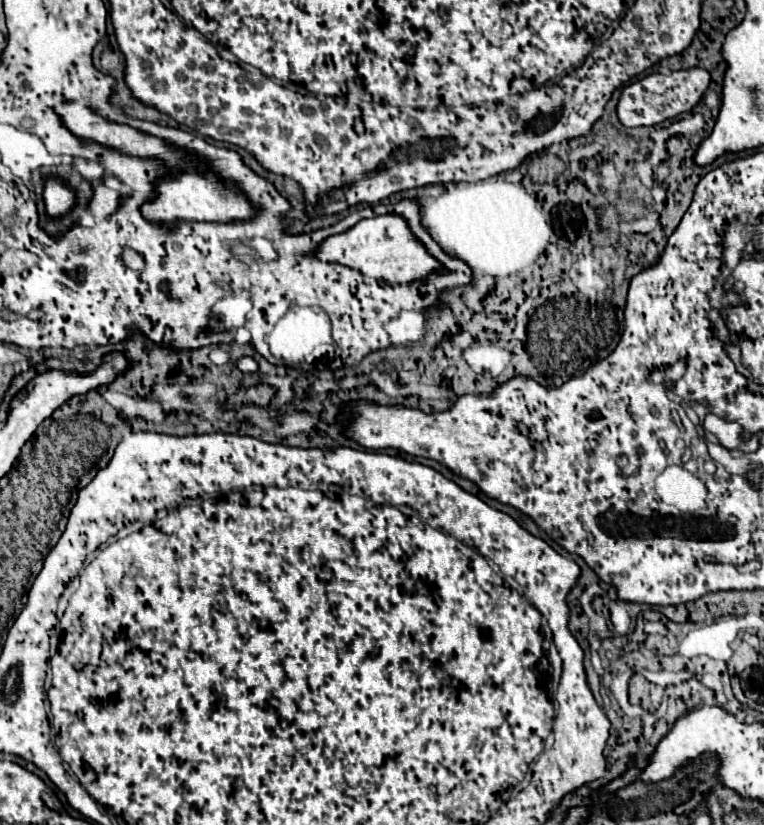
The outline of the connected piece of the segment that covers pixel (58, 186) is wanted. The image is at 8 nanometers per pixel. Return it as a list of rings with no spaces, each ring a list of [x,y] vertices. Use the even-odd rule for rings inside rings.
[[[48,179],[44,185],[44,203],[50,215],[58,217],[62,213],[68,213],[74,205],[74,193],[62,185],[58,179]]]

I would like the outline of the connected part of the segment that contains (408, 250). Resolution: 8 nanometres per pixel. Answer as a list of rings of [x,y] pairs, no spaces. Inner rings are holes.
[[[386,213],[386,215],[370,217],[370,219],[360,219],[348,231],[326,237],[318,245],[316,257],[320,261],[346,265],[346,267],[356,269],[364,275],[382,279],[390,285],[410,285],[414,281],[426,279],[428,275],[446,273],[442,263],[438,259],[434,259],[428,253],[426,245],[414,237],[414,233],[408,227],[406,219],[396,215],[396,213]]]

